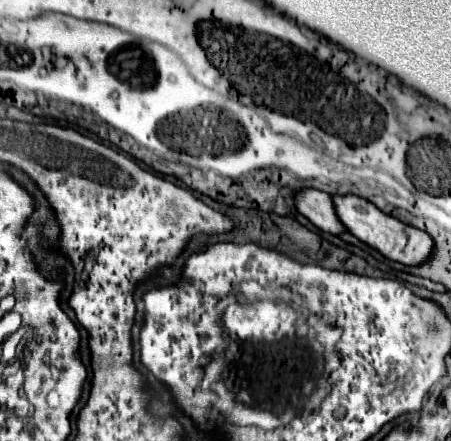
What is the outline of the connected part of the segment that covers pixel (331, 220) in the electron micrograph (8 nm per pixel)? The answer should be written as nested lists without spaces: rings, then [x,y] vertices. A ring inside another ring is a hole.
[[[306,189],[298,193],[296,207],[302,215],[306,215],[318,229],[330,233],[330,235],[342,235],[346,231],[344,223],[336,217],[332,197],[328,193]]]

